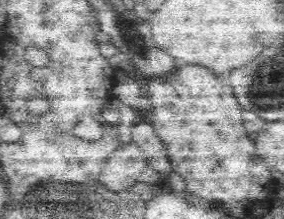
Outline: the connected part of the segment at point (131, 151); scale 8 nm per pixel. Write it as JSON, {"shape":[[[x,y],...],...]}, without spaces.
{"shape":[[[133,142],[117,151],[108,158],[106,166],[101,170],[99,181],[106,191],[122,194],[137,185],[138,178],[147,167],[146,161]]]}

